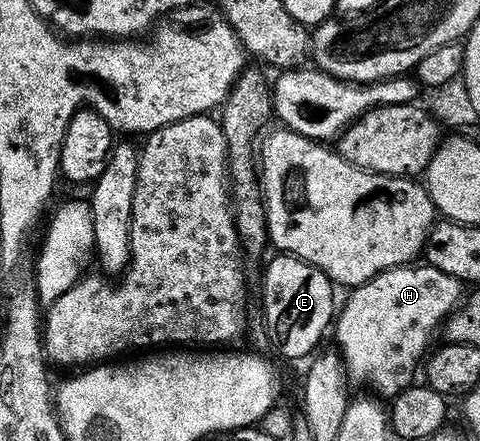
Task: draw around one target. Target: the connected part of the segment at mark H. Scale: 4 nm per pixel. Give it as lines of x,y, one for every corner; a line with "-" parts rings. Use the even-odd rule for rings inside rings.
418,265
388,268
372,276
372,280
353,287
349,291
347,302
337,311
332,323
332,338
334,334
335,340
338,341
336,350
341,355
346,374
353,381
355,378
358,382
367,382
375,390
371,390
375,395
386,400
393,400
399,391
405,390
415,381
414,369
417,366
419,369
427,353
426,345
429,344
430,337
437,330
439,333
440,324
445,323
449,314
464,298
464,286
458,279
440,272
432,265

